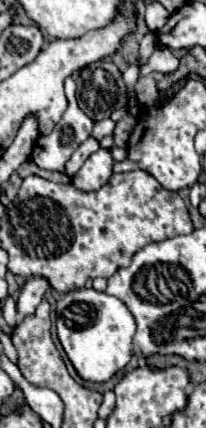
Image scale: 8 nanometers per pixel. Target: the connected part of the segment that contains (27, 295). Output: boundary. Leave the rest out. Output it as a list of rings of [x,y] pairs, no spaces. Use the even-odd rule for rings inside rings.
[[[31,278],[31,280],[27,280],[25,286],[21,288],[21,296],[19,296],[19,302],[17,302],[19,316],[33,314],[37,304],[43,300],[47,288],[49,288],[47,278]]]

